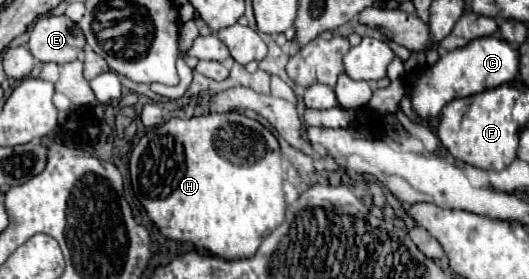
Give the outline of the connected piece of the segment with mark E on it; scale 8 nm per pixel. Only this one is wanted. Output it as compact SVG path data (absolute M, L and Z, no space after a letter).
M40 16L30 34L30 52L42 62L72 62L86 46L82 30L78 32L66 16Z

